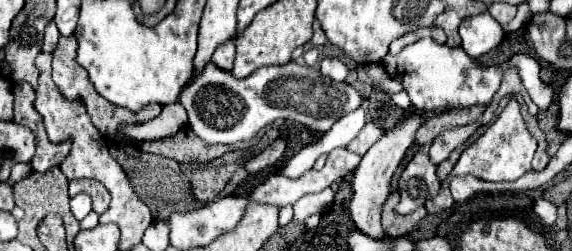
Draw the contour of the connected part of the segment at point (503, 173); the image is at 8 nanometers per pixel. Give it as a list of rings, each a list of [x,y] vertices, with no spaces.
[[[509,100],[509,104],[497,116],[497,120],[475,142],[471,142],[465,148],[465,152],[461,154],[461,158],[455,164],[449,178],[461,176],[461,174],[471,174],[471,176],[477,176],[477,178],[489,180],[489,182],[517,180],[523,174],[531,172],[531,160],[533,160],[535,150],[537,150],[537,140],[525,128],[525,122],[519,114],[519,104],[515,100]]]

